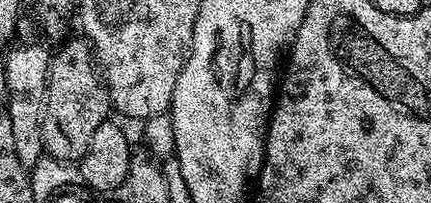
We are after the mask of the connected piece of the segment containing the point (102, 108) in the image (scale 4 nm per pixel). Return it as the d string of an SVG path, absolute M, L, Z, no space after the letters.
M85 37L66 42L50 59L50 79L42 109L42 149L56 161L77 163L88 152L88 144L96 128L107 121L111 113L110 93L94 60Z

